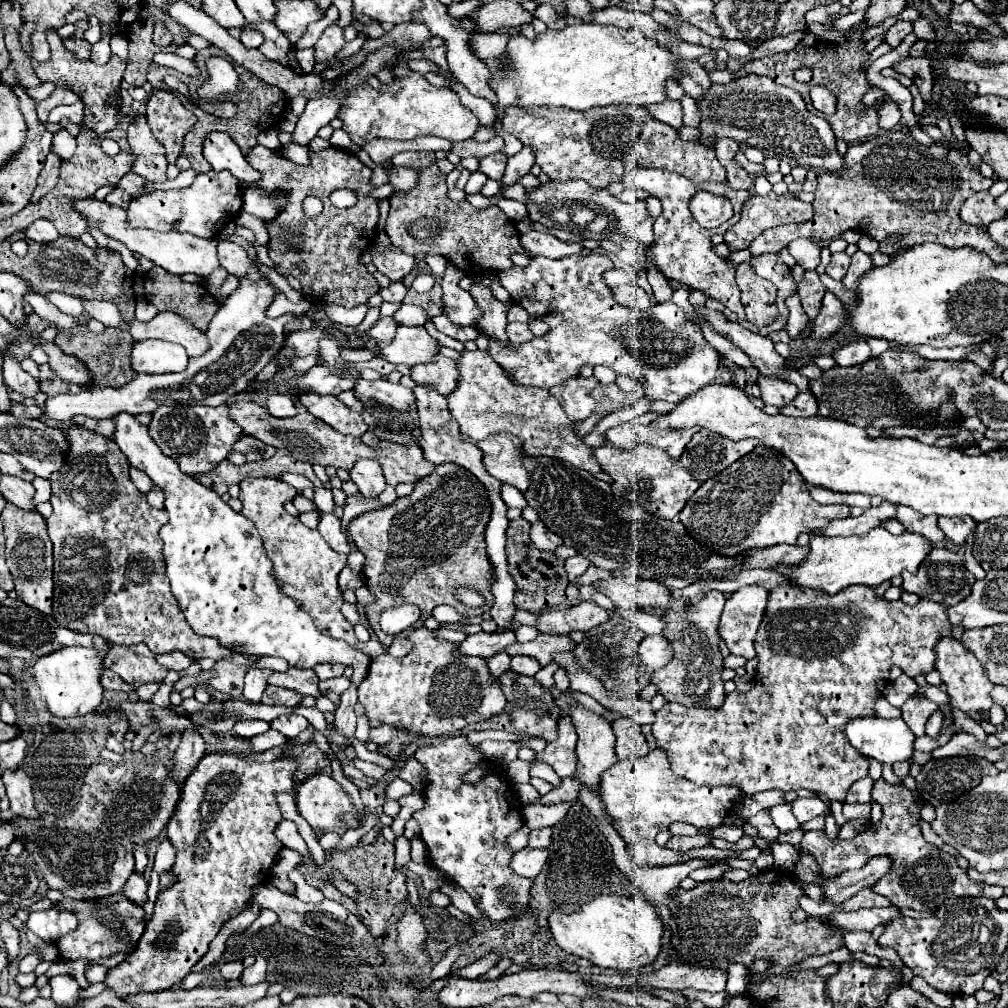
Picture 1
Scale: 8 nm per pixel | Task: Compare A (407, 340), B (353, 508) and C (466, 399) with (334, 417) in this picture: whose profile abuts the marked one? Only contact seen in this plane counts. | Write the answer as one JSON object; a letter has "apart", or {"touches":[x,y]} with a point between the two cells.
{"A":"apart","B":"apart","C":"apart"}

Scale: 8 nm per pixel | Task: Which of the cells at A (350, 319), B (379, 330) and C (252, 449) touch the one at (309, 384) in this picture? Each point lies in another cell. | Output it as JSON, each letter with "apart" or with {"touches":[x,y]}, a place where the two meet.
{"A":"apart","B":"apart","C":"apart"}

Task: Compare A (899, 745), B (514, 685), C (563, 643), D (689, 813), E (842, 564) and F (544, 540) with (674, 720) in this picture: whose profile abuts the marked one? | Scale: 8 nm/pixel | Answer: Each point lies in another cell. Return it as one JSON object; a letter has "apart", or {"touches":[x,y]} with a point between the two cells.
{"A":{"touches":[847,738]},"B":"apart","C":"apart","D":{"touches":[692,780]},"E":{"touches":[828,593]},"F":"apart"}

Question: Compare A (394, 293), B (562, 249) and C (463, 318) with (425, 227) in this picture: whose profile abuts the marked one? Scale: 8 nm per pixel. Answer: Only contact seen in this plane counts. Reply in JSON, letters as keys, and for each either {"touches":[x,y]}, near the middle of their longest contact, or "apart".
{"A":"apart","B":{"touches":[523,246]},"C":{"touches":[456,267]}}

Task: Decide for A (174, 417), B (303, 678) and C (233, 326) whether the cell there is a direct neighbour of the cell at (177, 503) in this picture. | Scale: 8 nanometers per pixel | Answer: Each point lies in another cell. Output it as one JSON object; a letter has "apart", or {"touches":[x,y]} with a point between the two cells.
{"A":{"touches":[156,442]},"B":{"touches":[300,668]},"C":{"touches":[123,413]}}

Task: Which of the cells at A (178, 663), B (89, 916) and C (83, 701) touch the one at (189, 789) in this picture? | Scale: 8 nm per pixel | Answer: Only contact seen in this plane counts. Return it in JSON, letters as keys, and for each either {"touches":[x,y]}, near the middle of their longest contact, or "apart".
{"A":"apart","B":{"touches":[138,942]},"C":"apart"}

